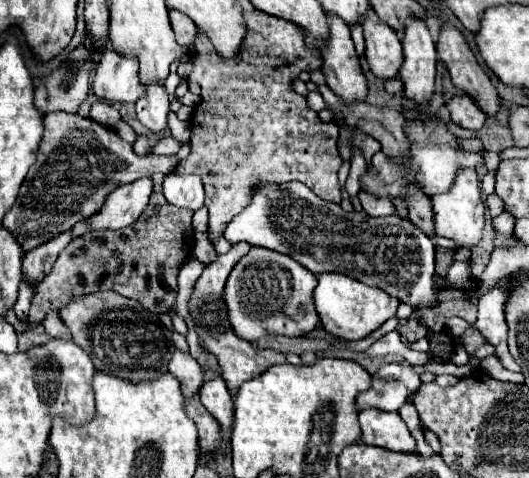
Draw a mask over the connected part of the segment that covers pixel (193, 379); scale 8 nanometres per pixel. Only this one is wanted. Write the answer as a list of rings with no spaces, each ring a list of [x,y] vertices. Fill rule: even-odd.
[[[175,349],[173,357],[169,359],[169,373],[173,373],[179,379],[185,397],[197,393],[201,381],[205,381],[199,363],[193,359],[191,353],[183,353],[181,349]]]

